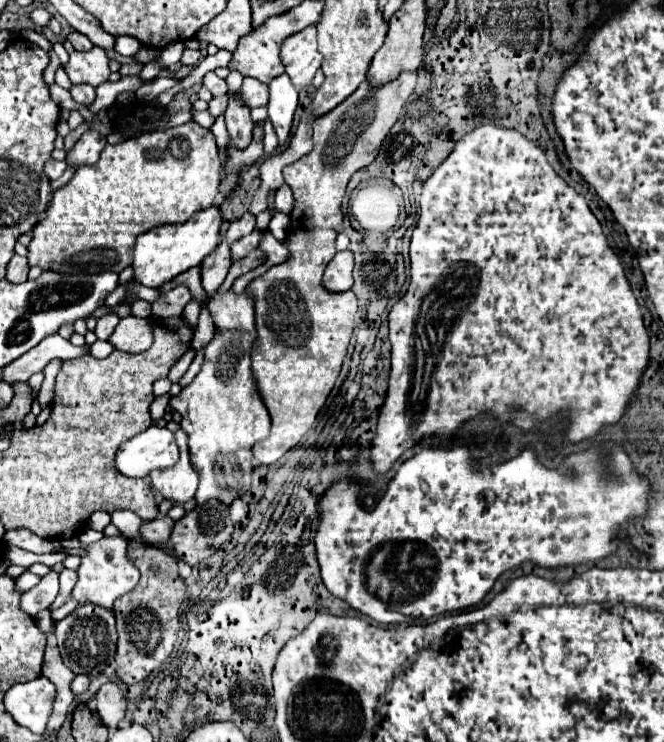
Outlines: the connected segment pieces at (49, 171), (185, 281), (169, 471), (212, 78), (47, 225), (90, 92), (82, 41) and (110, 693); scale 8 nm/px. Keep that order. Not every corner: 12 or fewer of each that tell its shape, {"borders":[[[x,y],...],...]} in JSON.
{"borders":[[[57,160],[45,162],[45,174],[51,180],[57,180],[63,170],[67,162]],[[195,266],[171,282],[163,284],[161,294],[187,286],[193,300],[203,300],[201,266]],[[175,432],[181,458],[153,470],[151,486],[167,500],[195,496],[199,474],[189,462],[187,434]],[[207,72],[203,86],[213,96],[227,92],[227,82],[217,78],[215,72]],[[197,122],[107,144],[53,192],[29,266],[121,272],[215,202]],[[89,84],[71,86],[75,102],[91,106],[95,102],[95,88]],[[77,30],[67,34],[75,50],[91,50],[91,40]],[[117,682],[99,688],[91,708],[105,726],[125,716],[127,698]]]}

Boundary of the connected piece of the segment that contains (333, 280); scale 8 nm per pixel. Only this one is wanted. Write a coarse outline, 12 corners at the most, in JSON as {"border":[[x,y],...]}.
{"border":[[337,252],[323,284],[331,292],[353,286],[353,252]]}

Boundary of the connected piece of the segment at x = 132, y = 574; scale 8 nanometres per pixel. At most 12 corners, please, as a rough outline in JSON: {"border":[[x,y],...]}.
{"border":[[125,538],[86,546],[71,596],[111,609],[139,580]]}

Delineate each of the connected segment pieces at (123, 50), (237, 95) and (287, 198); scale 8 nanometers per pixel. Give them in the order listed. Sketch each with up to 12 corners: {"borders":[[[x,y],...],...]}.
{"borders":[[[117,36],[117,52],[135,56],[143,48],[133,36]],[[229,92],[225,110],[231,142],[251,142],[251,108],[241,92]],[[287,184],[277,190],[275,208],[289,214],[293,206],[291,188]]]}

